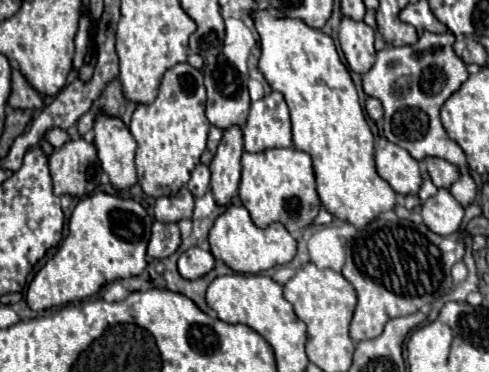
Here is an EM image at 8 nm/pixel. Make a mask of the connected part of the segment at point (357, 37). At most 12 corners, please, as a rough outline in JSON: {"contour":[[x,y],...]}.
{"contour":[[348,16],[340,48],[348,66],[366,74],[376,58],[374,30]]}

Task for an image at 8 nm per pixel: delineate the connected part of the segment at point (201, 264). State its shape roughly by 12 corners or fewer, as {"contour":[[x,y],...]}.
{"contour":[[194,246],[180,254],[182,278],[196,280],[214,268],[212,252]]}

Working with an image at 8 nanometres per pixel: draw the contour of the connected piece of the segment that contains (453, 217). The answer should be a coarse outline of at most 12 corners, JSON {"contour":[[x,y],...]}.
{"contour":[[440,188],[422,202],[424,224],[442,236],[460,228],[464,208]]}

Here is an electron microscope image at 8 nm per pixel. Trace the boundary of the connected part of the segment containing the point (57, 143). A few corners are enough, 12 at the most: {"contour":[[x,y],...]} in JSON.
{"contour":[[52,128],[46,132],[54,148],[66,144],[70,138],[64,130]]}

